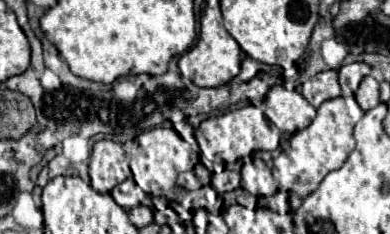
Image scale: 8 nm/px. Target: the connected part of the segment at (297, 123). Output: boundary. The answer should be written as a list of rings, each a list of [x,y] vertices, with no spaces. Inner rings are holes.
[[[273,86],[265,98],[265,116],[287,134],[307,128],[315,118],[315,108],[299,94],[283,86]]]

